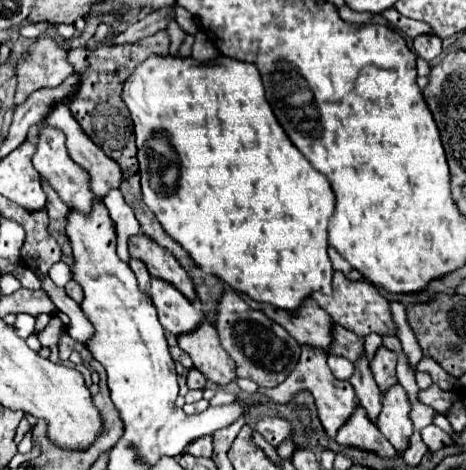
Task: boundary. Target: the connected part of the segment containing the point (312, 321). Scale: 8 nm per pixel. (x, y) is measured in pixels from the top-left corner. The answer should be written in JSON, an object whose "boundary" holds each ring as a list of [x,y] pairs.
{"boundary":[[[307,297],[295,313],[277,309],[267,303],[259,303],[259,307],[265,315],[269,315],[269,319],[273,319],[281,327],[285,327],[289,331],[289,335],[293,335],[297,339],[299,345],[307,343],[307,345],[321,347],[327,351],[327,347],[331,343],[333,319],[329,319],[329,315],[311,297]]]}

